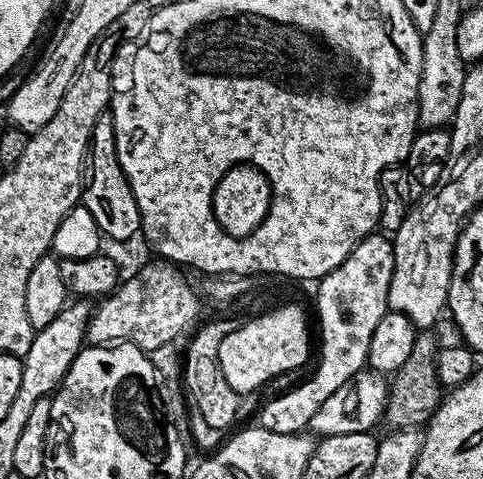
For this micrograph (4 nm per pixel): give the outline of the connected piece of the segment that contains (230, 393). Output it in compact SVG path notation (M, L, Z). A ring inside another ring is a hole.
M212 319L205 327L195 328L196 336L192 340L187 340L184 353L184 389L191 406L200 414L200 419L212 431L224 431L236 419L236 414L240 411L242 397L234 389L230 389L226 377L222 377L222 369L218 361L218 345L234 329L238 329L241 320L237 319Z

